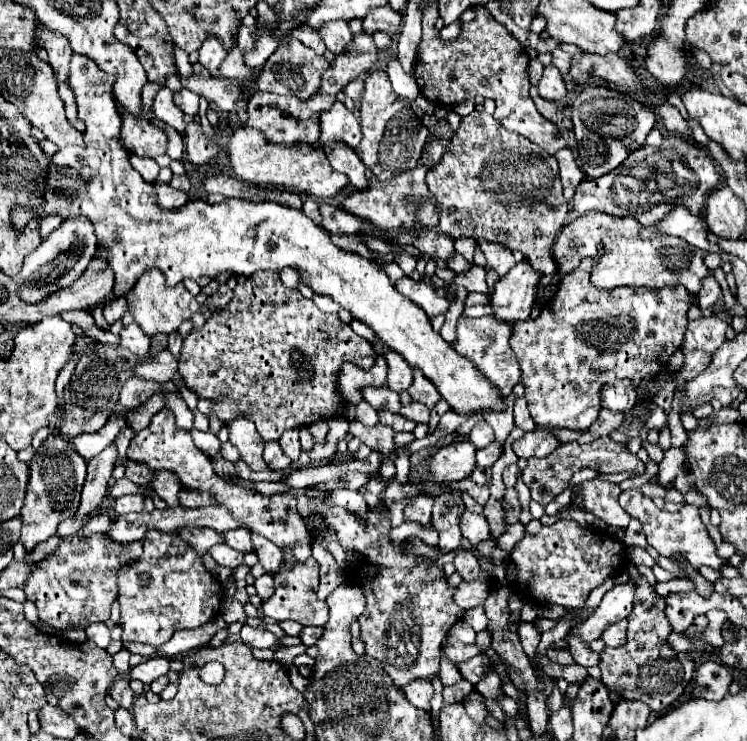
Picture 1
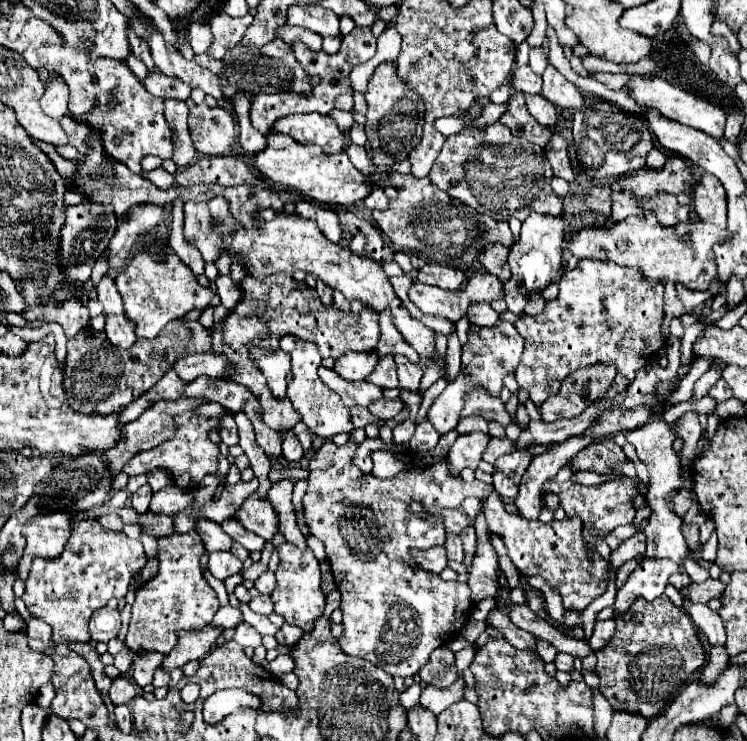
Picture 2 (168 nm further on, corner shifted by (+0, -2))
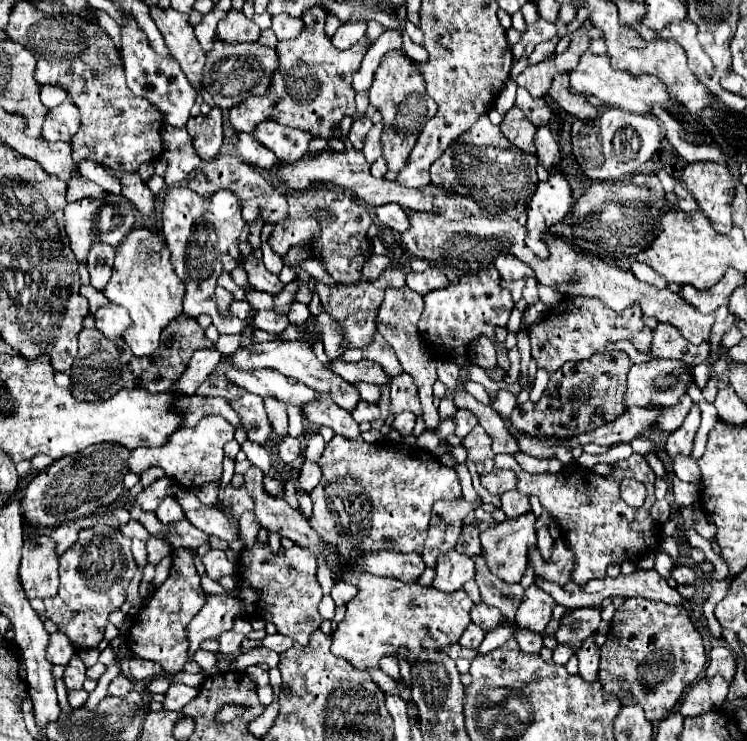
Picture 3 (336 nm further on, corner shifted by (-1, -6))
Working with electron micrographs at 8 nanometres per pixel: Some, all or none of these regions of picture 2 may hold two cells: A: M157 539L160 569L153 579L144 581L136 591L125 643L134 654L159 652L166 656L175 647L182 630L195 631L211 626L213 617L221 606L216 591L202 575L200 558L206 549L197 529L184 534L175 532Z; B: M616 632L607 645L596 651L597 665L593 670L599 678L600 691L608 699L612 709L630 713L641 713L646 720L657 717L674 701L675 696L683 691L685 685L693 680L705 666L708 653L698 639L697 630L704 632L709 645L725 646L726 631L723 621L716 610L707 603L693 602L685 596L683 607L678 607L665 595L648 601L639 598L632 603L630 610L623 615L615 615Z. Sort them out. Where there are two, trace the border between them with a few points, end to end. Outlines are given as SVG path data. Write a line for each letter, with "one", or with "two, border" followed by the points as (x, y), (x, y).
A: one
B: two, border (683, 607), (682, 609), (697, 629)

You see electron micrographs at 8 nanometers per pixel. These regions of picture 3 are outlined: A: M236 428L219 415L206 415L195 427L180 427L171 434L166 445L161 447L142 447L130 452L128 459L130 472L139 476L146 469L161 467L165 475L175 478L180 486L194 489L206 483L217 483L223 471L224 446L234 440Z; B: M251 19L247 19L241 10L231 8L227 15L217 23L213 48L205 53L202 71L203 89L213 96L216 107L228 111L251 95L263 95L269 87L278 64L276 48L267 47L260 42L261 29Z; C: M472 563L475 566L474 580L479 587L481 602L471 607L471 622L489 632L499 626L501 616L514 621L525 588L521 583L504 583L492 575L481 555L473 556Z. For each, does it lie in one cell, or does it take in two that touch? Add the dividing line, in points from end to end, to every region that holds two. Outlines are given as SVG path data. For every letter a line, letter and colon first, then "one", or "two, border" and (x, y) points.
A: one
B: two, border (216, 36), (229, 42), (257, 42)
C: two, border (481, 602), (494, 606), (502, 615)

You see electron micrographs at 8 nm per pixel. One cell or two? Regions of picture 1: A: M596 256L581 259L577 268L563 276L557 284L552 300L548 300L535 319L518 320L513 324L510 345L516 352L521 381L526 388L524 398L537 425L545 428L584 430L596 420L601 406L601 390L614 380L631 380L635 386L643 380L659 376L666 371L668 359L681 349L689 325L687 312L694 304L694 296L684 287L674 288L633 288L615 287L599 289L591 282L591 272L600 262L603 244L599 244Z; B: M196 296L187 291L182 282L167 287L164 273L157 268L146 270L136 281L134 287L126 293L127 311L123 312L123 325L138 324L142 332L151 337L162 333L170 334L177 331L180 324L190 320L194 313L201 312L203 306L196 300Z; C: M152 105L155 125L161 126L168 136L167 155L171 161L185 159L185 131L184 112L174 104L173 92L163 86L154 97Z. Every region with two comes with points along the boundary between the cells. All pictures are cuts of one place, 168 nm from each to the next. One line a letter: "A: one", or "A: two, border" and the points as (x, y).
A: one
B: one
C: two, border (155, 118), (157, 117), (167, 123), (183, 139)

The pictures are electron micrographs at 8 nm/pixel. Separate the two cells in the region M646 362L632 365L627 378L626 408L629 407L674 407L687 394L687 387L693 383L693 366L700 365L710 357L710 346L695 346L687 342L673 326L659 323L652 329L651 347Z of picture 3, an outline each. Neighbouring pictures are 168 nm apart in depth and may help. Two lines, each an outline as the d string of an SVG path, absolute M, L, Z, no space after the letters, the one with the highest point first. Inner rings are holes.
M659 323L652 329L651 347L646 355L649 359L675 359L696 366L710 357L710 346L695 346L687 342L675 327Z
M648 359L646 362L632 365L627 378L626 408L629 407L674 407L687 394L687 387L693 383L693 366L675 359Z

